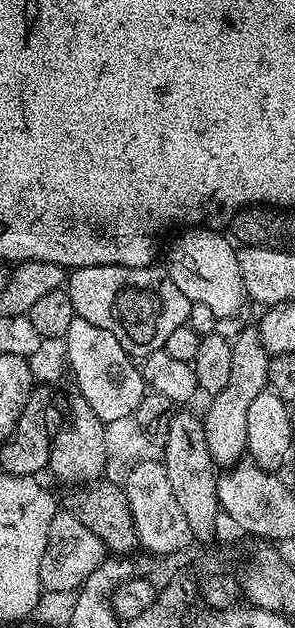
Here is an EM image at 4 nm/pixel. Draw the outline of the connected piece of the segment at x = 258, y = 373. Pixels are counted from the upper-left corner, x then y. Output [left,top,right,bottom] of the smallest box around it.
[202,329,271,468]

